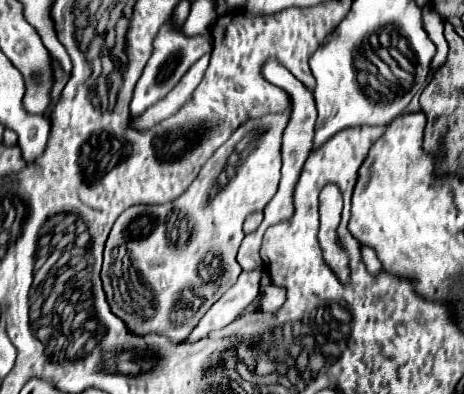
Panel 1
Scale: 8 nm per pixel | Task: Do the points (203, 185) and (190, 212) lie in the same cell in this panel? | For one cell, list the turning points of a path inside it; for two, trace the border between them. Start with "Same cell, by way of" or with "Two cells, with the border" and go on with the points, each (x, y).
Same cell, by way of (199, 199)

